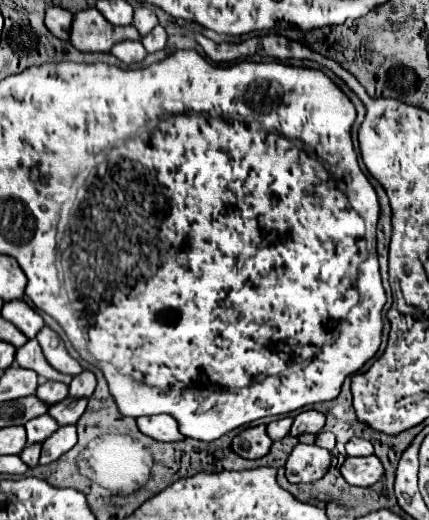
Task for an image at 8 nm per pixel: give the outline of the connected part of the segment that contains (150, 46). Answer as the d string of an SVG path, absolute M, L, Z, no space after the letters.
M156 25L148 35L142 37L142 45L146 47L148 53L156 53L156 51L162 51L166 47L166 31L164 27Z

